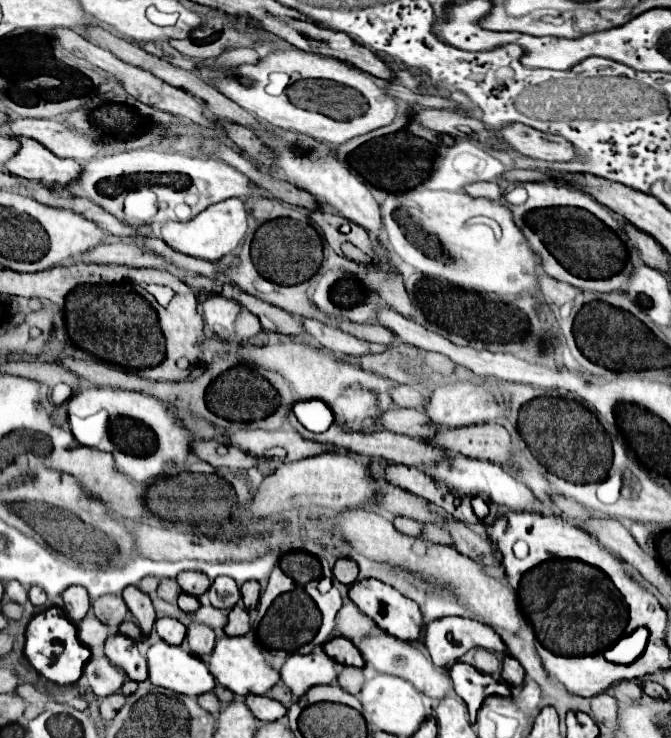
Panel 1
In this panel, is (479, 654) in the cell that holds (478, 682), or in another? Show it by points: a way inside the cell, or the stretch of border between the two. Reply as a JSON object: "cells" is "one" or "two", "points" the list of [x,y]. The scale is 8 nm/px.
{"cells":"two","points":[[475,667],[478,668],[482,673],[485,673],[486,675],[492,675],[494,679],[501,680]]}

